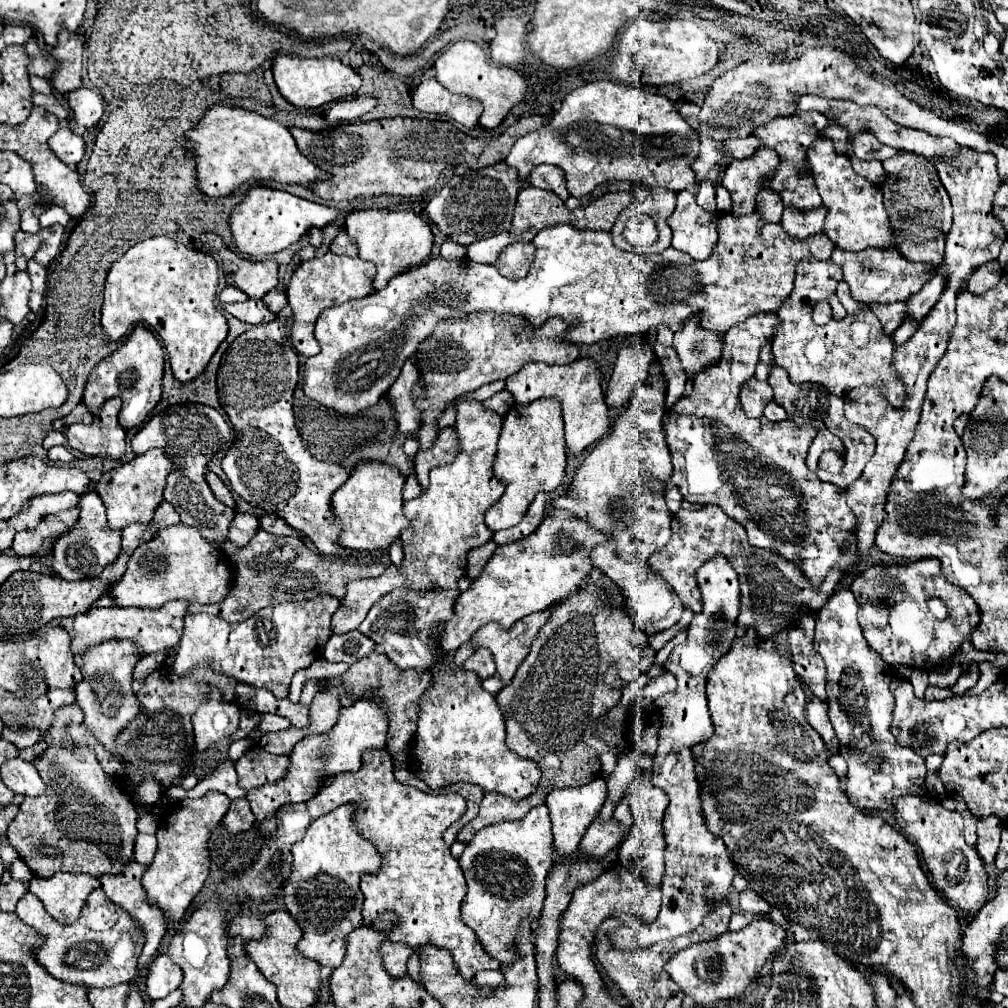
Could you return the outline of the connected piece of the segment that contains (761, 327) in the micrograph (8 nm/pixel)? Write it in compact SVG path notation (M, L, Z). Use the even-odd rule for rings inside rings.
M777 314L751 316L749 320L729 328L725 332L721 362L711 370L695 376L691 392L687 392L671 408L669 424L665 426L667 446L673 456L671 482L679 486L683 498L689 502L721 506L731 518L739 520L745 526L751 546L771 550L775 554L781 554L783 558L791 558L793 564L801 568L809 578L813 588L819 588L831 568L839 564L837 560L839 556L843 556L843 548L847 548L851 528L855 528L855 516L851 516L851 508L847 508L845 490L829 482L821 482L817 474L805 466L807 450L817 436L817 428L795 426L791 420L771 422L765 416L747 418L743 408L739 406L739 388L755 374L759 352L765 344L773 342L775 328L779 328ZM681 456L685 460L683 470L679 470Z

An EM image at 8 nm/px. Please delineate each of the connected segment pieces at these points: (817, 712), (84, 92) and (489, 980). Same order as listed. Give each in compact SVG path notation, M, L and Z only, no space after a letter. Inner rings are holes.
M813 696L813 698L807 702L805 716L807 716L807 722L815 728L815 732L823 738L823 742L825 742L825 746L827 746L827 752L829 752L831 756L839 754L839 740L837 740L837 736L835 736L831 718L827 716L827 700L819 700L817 696Z
M81 86L73 92L69 92L67 94L67 104L73 110L75 122L79 126L85 126L85 128L95 126L103 116L103 100L101 100L99 92L93 90L93 88Z
M483 970L483 972L477 972L471 980L471 984L475 984L477 988L481 986L487 986L487 988L501 988L505 984L505 978L499 970Z

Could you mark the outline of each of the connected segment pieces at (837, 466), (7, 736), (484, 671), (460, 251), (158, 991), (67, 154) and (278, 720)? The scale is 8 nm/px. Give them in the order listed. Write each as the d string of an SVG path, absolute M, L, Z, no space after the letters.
M823 452L819 458L819 468L829 474L839 474L845 466L845 456L839 452Z
M5 726L5 732L3 732L3 740L15 744L18 749L27 748L27 746L33 746L37 740L39 740L39 730L37 728L31 728L31 730L17 730L17 732L11 732L7 726Z
M481 648L471 658L467 658L467 662L463 664L463 670L471 670L479 676L479 680L485 680L495 674L495 662L491 654L485 648Z
M447 238L441 246L441 256L449 258L449 260L463 260L465 258L465 246L459 246L451 238Z
M159 954L149 966L145 992L149 994L151 1000L159 1000L159 998L165 998L175 988L179 988L181 980L183 980L181 968L167 954Z
M59 128L51 138L49 138L49 148L57 154L59 160L65 164L79 164L85 152L85 142L81 136L77 136L69 128Z
M272 713L262 715L261 726L255 730L255 736L251 736L253 740L259 740L263 732L271 732L271 730L283 730L287 728L289 722L287 719Z

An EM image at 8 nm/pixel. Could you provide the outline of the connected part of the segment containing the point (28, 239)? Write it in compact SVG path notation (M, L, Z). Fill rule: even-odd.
M17 232L15 234L15 254L17 254L17 268L27 270L27 262L35 256L41 244L41 234L29 234L29 232Z

